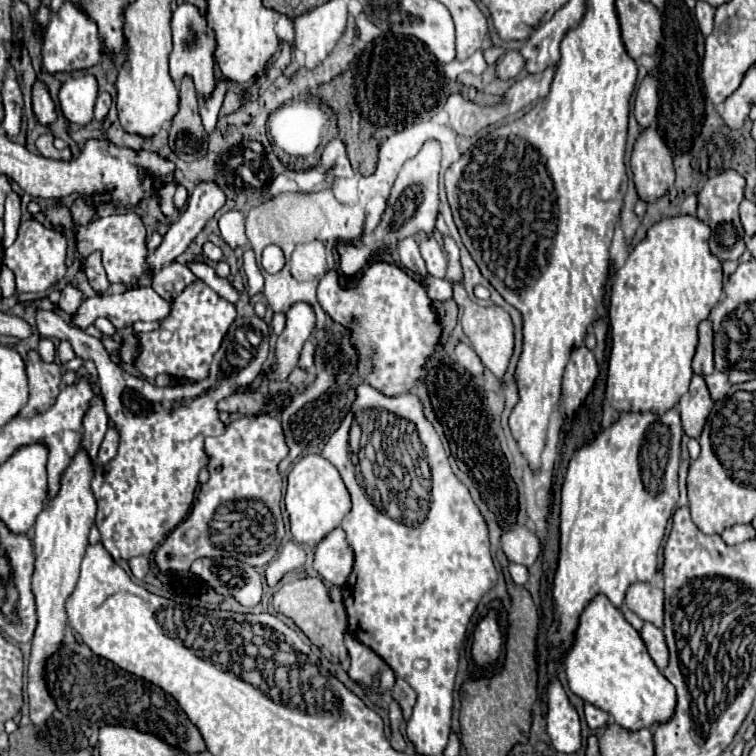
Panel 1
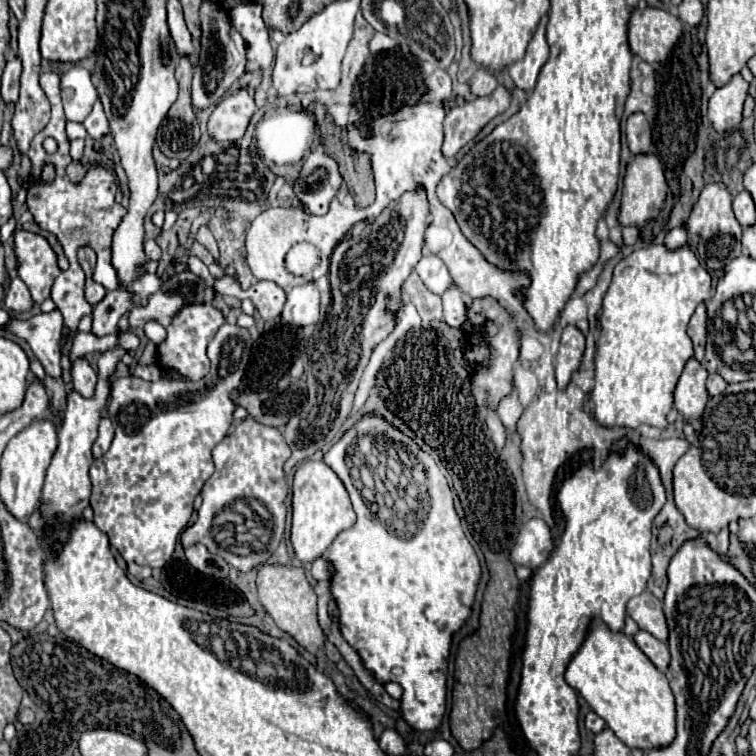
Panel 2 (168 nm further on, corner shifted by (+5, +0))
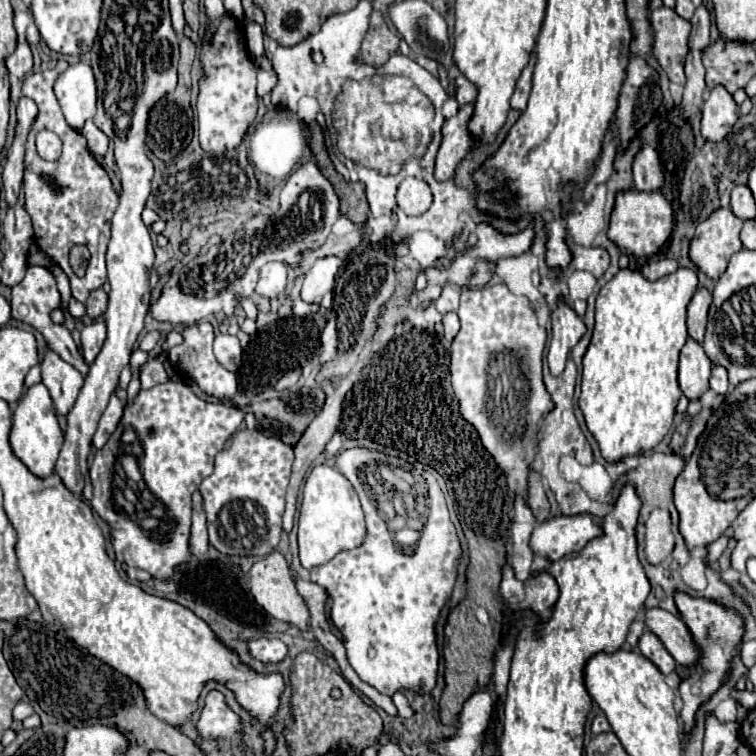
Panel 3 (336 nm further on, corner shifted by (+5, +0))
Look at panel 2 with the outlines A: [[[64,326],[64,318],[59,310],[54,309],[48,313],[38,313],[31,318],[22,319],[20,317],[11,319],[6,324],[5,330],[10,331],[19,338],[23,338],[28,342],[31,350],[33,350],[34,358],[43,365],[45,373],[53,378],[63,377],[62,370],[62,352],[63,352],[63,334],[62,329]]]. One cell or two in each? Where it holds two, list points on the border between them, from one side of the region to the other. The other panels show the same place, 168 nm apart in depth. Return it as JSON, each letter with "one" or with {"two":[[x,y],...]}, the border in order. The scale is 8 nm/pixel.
{"A":"one"}

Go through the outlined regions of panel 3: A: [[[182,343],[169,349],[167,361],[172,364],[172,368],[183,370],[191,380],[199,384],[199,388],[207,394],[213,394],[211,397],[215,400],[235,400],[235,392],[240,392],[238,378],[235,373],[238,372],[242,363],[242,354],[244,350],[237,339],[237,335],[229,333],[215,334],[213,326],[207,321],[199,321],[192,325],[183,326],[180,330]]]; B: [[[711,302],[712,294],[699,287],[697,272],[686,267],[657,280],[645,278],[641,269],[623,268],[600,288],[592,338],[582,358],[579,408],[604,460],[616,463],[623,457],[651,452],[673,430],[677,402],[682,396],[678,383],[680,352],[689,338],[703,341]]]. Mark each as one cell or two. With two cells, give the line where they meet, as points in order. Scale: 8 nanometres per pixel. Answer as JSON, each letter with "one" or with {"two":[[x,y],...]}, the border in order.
{"A":{"two":[[216,335],[211,346],[214,357],[234,374]]},"B":{"two":[[698,286],[686,308],[685,324],[687,334],[690,337]]}}

